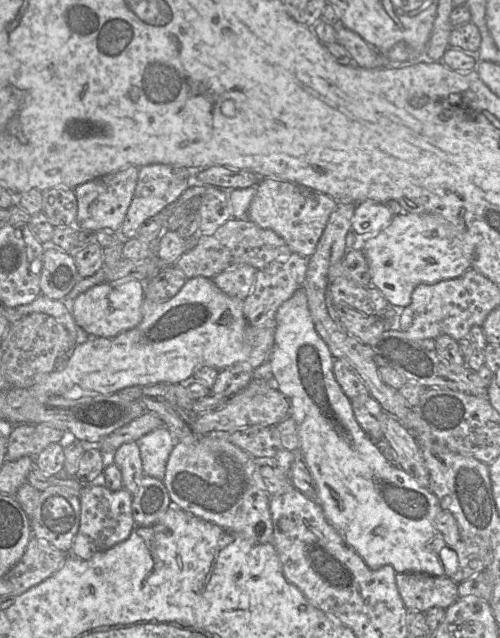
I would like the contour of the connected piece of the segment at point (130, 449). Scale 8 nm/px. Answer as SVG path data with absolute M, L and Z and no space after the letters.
M136 441L121 445L110 461L118 466L122 473L123 487L134 495L144 476L140 449Z

